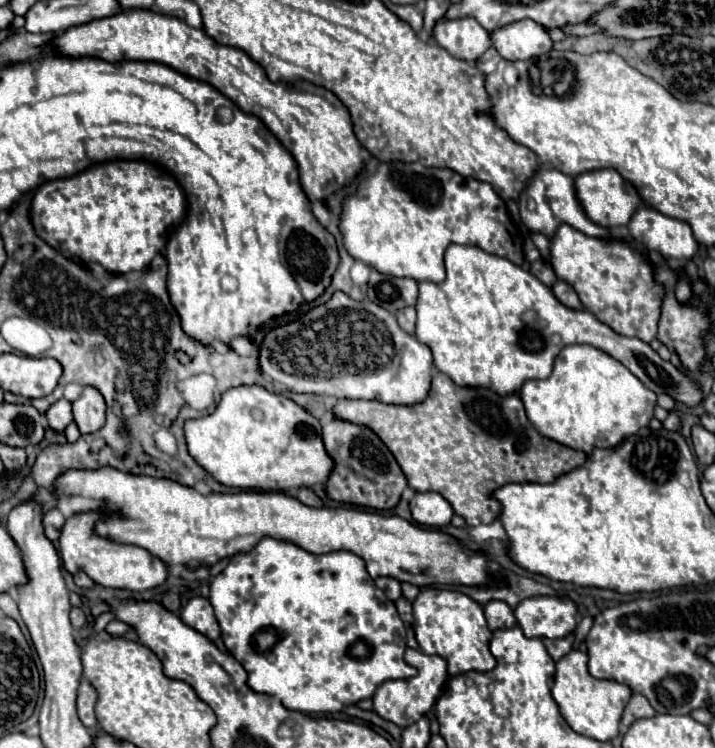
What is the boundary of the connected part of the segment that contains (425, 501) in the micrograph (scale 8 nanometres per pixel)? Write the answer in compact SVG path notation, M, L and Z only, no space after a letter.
M417 492L411 500L411 514L423 526L447 526L453 518L453 508L437 492Z

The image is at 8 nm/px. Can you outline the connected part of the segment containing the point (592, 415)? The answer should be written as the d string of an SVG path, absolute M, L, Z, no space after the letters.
M587 344L565 346L559 358L555 358L553 374L545 380L525 382L519 390L519 398L525 404L527 418L531 418L531 424L539 430L539 434L575 450L583 450L585 454L591 454L595 448L613 448L623 436L637 434L641 428L649 426L657 406L657 394L649 390L631 370L603 350L595 350Z

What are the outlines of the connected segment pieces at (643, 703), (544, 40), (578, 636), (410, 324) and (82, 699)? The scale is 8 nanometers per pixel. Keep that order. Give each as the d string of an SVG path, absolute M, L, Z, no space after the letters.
M633 694L625 712L623 712L623 718L621 718L621 732L625 732L635 720L639 718L653 718L657 712L653 710L653 706L649 704L649 700L641 694Z
M529 18L491 32L491 44L501 58L511 62L547 54L553 46L547 30Z
M585 616L585 618L579 622L579 626L577 626L577 630L575 630L575 643L573 643L574 650L579 648L580 642L583 642L583 638L589 634L591 626L593 626L593 618L591 618L591 616Z
M407 306L403 310L397 312L397 320L399 320L399 326L409 332L409 334L415 334L415 320L417 320L417 312L413 306Z
M81 680L79 692L77 692L77 714L83 726L95 728L97 718L95 718L95 704L97 704L97 690L91 686L89 680Z

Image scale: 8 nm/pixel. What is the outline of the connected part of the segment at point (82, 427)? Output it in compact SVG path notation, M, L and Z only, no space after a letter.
M83 388L79 400L73 402L73 420L81 434L93 434L105 424L105 400L99 390Z

